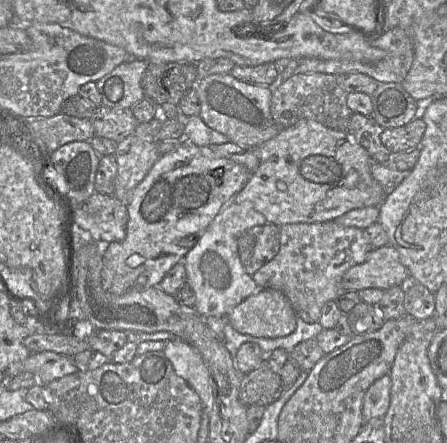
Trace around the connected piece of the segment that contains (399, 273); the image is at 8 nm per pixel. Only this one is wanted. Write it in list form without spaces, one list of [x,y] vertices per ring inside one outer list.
[[[388,244],[373,249],[363,263],[349,268],[341,279],[340,290],[379,288],[386,291],[394,286],[406,286],[409,282],[409,272],[401,263],[398,251]]]

